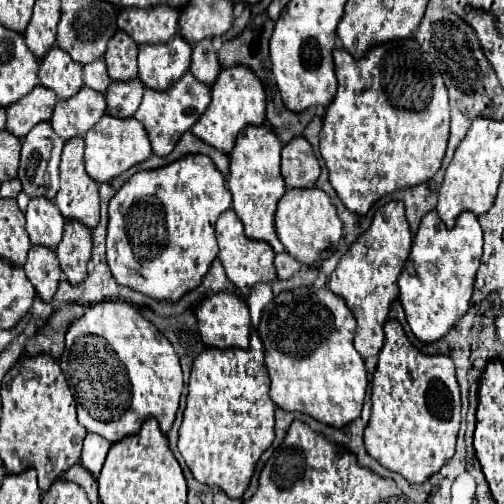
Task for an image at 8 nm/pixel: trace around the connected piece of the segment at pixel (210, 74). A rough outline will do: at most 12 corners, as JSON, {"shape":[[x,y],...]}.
{"shape":[[210,39],[192,47],[190,71],[212,85],[220,63]]}

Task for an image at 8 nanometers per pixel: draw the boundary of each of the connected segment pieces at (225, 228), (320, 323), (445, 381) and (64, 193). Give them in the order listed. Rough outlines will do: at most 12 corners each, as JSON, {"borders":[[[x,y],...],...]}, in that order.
{"borders":[[[228,209],[216,221],[228,279],[254,287],[276,277],[274,251],[250,241]],[[328,287],[264,309],[270,399],[342,427],[368,373]],[[394,319],[364,447],[424,483],[452,455],[460,389]],[[82,137],[64,145],[56,205],[96,227],[98,183],[84,171]]]}

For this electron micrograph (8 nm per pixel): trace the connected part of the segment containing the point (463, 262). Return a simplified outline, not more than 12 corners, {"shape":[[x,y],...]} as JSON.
{"shape":[[424,215],[398,279],[412,333],[430,343],[468,311],[482,229]]}

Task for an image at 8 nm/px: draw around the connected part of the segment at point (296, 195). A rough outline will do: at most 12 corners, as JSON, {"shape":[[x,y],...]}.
{"shape":[[318,187],[286,189],[274,227],[302,265],[334,253],[342,221]]}

